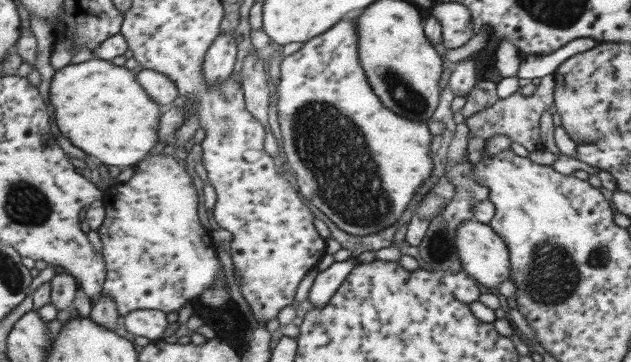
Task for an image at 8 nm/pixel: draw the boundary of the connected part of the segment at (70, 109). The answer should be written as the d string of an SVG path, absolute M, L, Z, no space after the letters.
M90 59L55 71L49 93L56 122L73 146L119 168L142 161L159 141L161 107L149 97L135 74L111 61Z

